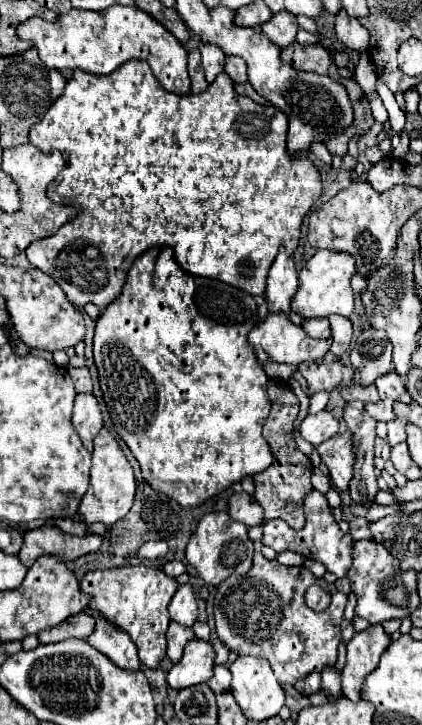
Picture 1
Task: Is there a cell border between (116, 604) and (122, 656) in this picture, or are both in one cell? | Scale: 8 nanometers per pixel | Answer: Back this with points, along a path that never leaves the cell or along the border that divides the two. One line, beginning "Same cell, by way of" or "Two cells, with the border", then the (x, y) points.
Two cells, with the border (98, 611), (104, 619), (112, 622), (112, 625), (122, 628), (122, 631), (131, 637), (141, 662)

